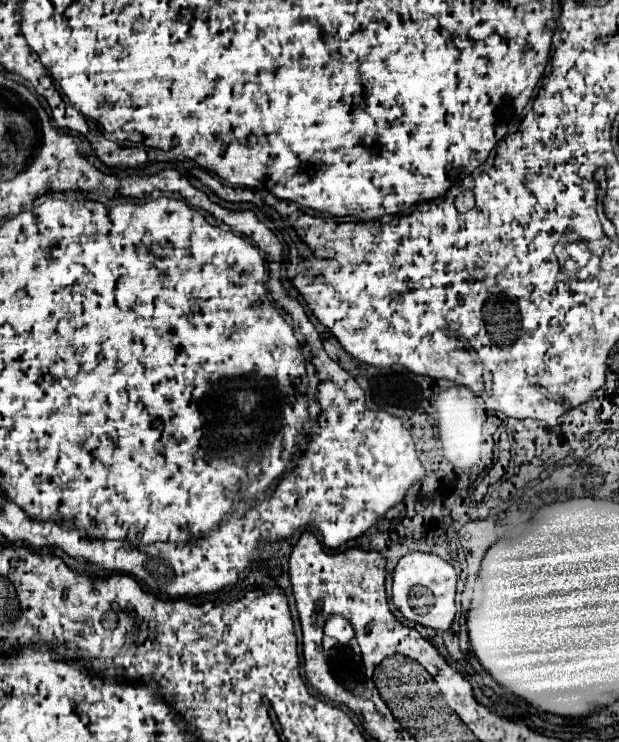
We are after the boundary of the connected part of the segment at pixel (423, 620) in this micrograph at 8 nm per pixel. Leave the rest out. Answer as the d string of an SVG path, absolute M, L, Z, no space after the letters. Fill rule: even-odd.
M411 552L403 556L393 574L393 604L399 612L421 626L433 630L449 630L455 618L455 588L457 572L455 568L435 554Z

